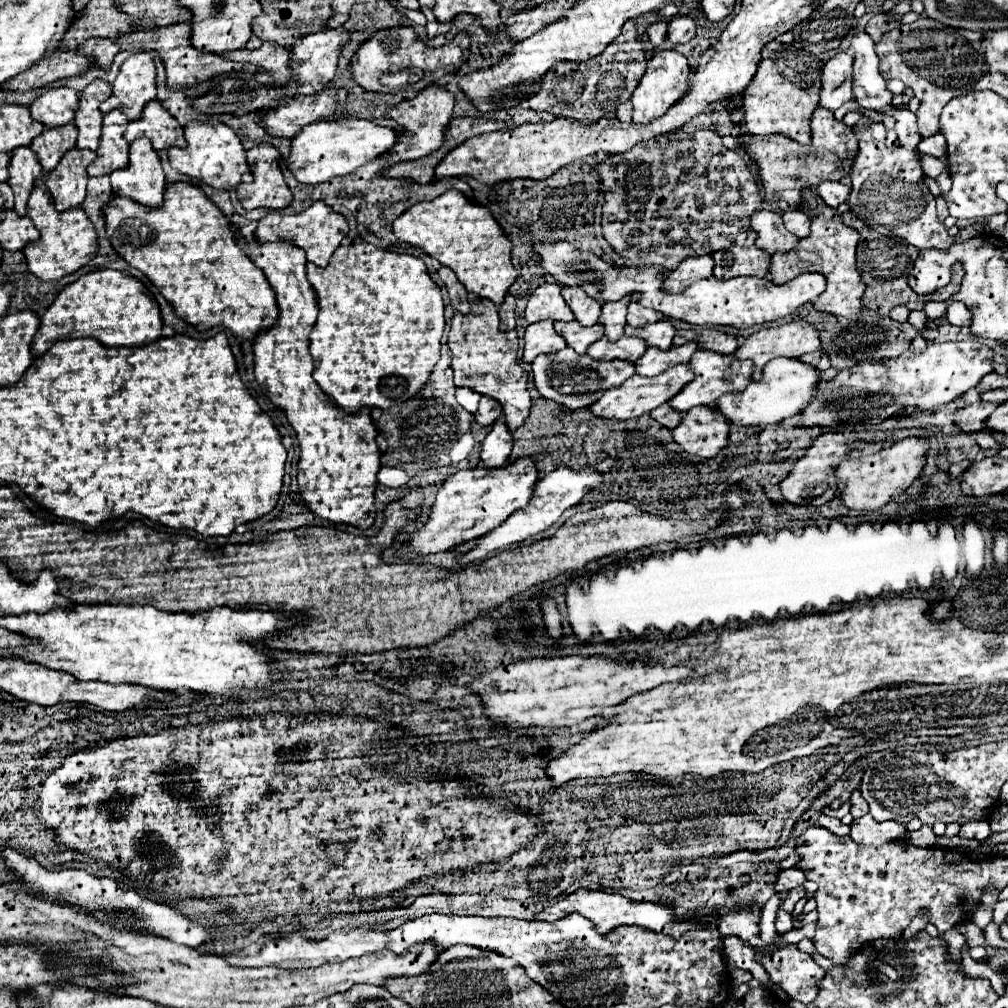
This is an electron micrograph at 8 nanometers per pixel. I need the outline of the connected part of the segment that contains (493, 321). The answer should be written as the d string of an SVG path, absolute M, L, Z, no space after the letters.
M468 294L468 302L470 314L456 312L452 318L452 332L448 336L454 382L456 386L468 386L480 394L498 400L504 410L504 422L512 432L524 424L530 412L528 372L518 364L518 336L514 332L498 330L498 310L490 300Z

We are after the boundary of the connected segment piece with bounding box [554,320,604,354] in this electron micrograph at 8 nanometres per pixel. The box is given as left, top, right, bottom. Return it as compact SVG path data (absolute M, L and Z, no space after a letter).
M572 320L572 322L556 322L554 328L556 328L556 332L560 336L566 338L566 344L570 348L574 348L578 354L586 354L588 346L594 344L596 340L600 340L604 336L602 324L582 326L578 320Z

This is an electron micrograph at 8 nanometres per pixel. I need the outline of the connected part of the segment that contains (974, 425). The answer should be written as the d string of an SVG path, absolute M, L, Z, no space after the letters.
M976 402L976 404L970 404L966 408L962 408L956 416L954 416L954 422L960 426L962 432L978 432L978 430L984 430L986 426L986 418L990 416L990 412L996 408L998 404L996 402Z

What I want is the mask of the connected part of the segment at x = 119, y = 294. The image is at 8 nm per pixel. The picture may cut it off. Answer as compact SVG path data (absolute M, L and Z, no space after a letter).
M92 270L84 276L80 276L76 282L68 284L54 300L54 304L44 312L40 318L40 330L34 336L32 342L32 354L40 356L44 354L54 342L64 338L94 338L100 344L108 348L120 348L120 346L146 346L152 344L162 336L162 314L160 306L154 300L152 292L134 276L118 270Z

